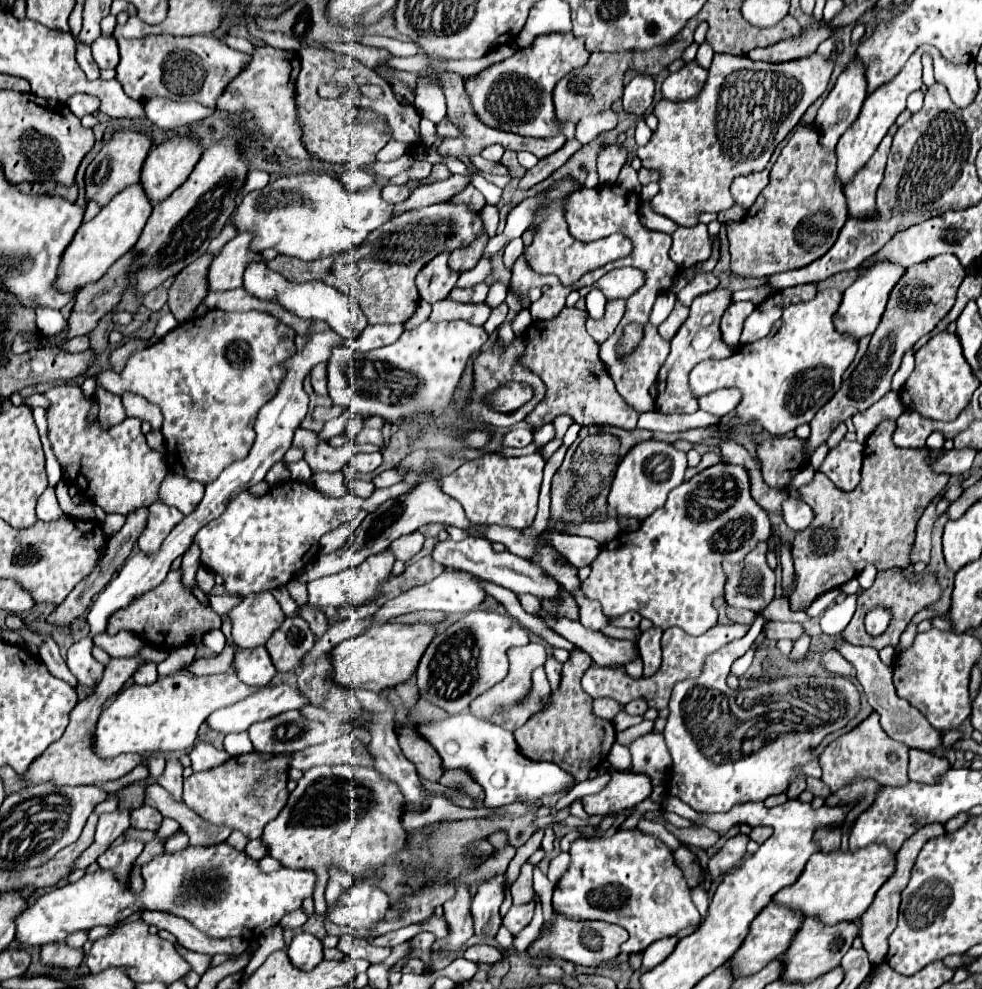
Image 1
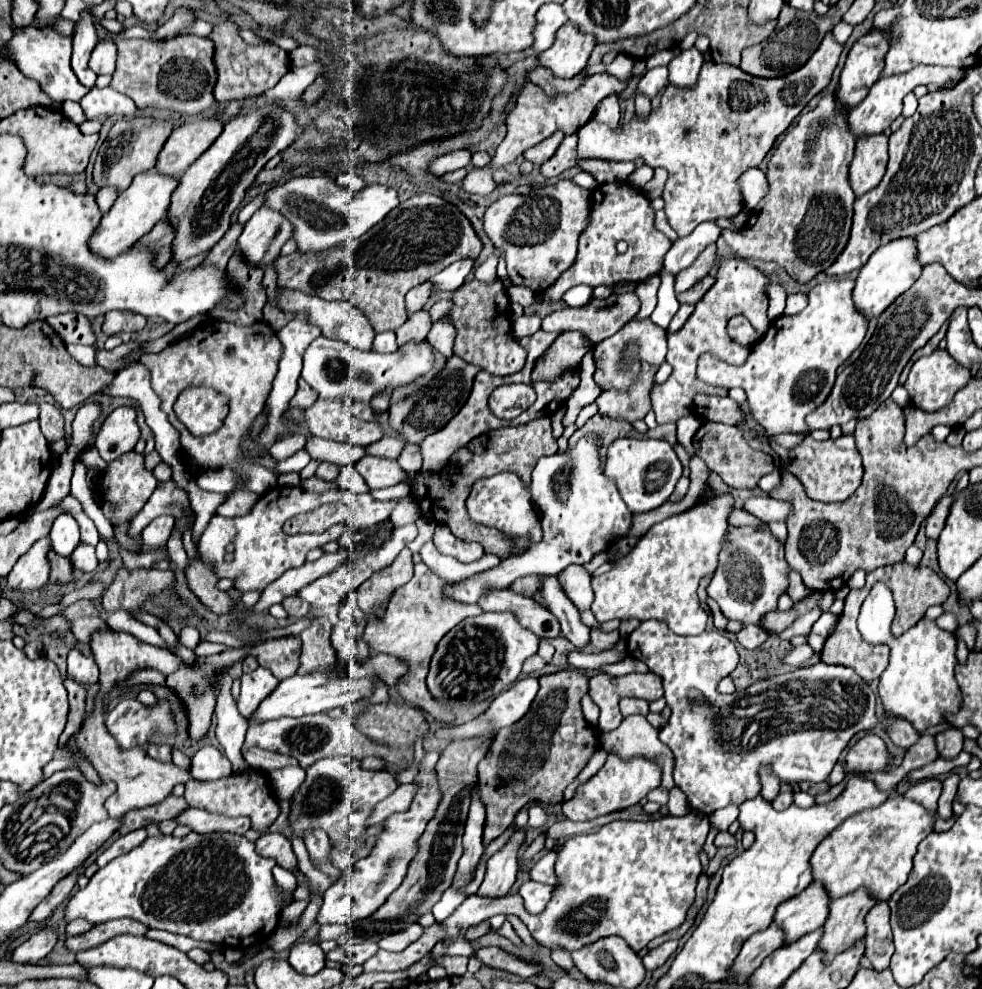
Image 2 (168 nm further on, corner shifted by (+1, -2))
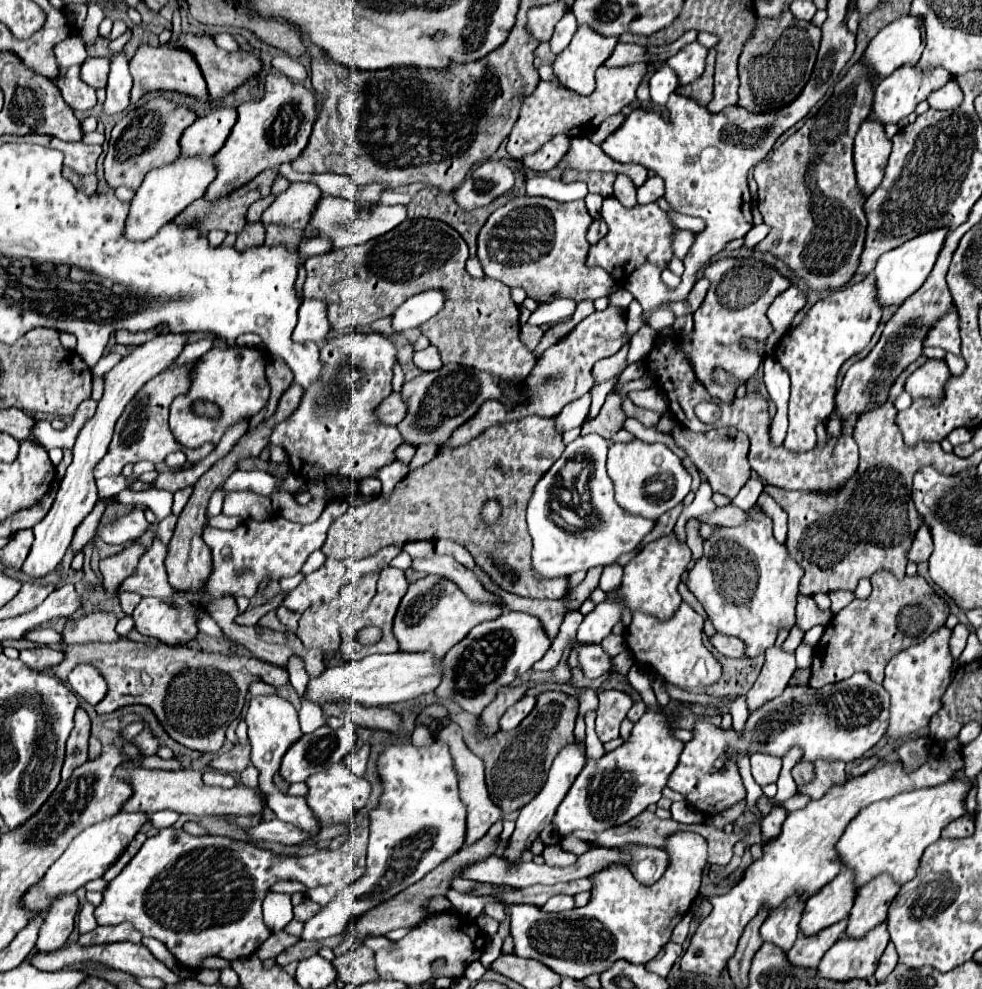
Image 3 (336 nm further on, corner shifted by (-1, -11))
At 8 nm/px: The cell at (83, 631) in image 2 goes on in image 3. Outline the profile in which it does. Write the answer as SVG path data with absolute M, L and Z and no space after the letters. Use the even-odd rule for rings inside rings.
M32 629L24 637L34 643L42 643L42 645L60 645L62 643L62 633L58 633L54 629Z

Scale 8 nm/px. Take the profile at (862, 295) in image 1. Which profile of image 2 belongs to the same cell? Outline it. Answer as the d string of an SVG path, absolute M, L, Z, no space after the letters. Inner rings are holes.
M914 236L898 238L898 240L892 240L880 246L870 256L870 260L862 266L856 278L856 288L854 288L856 308L868 318L880 316L902 292L906 292L918 280L920 272L922 272L922 264L916 260L916 238Z

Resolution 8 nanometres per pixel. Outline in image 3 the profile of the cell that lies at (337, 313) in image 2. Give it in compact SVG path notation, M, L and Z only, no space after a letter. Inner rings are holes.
M346 333L340 337L330 337L326 341L326 349L322 349L322 355L330 357L330 365L322 369L318 385L306 389L298 413L292 413L286 421L282 421L282 425L278 425L278 429L274 429L270 443L286 449L290 465L294 473L298 473L298 477L314 481L314 479L324 479L326 475L342 475L360 481L362 477L374 475L374 471L380 469L382 465L392 463L394 449L404 441L396 427L386 427L378 423L376 417L372 415L374 407L392 393L390 381L392 381L392 365L396 359L396 349L390 343L390 339L380 333Z

